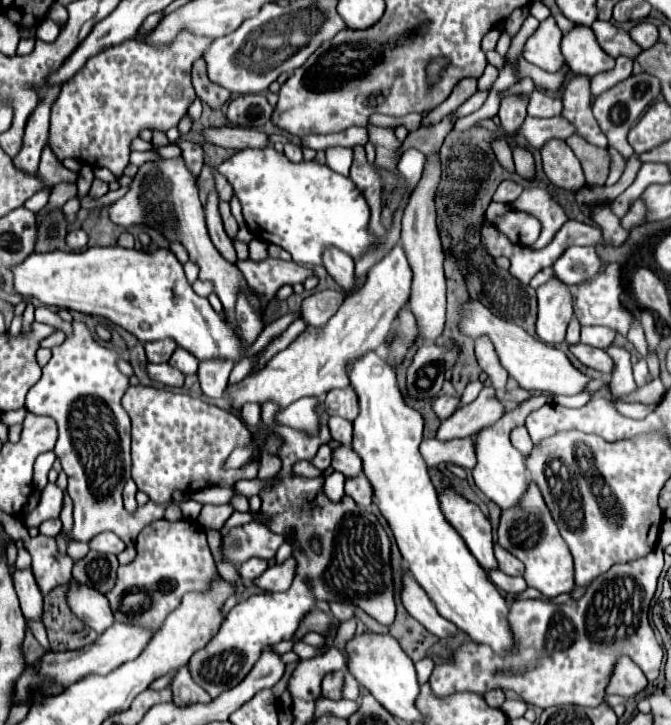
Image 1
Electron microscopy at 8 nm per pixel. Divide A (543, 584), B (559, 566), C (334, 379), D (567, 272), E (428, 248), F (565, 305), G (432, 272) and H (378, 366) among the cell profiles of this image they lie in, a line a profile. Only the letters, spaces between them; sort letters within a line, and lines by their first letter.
A B
C
D
E G
F
H

